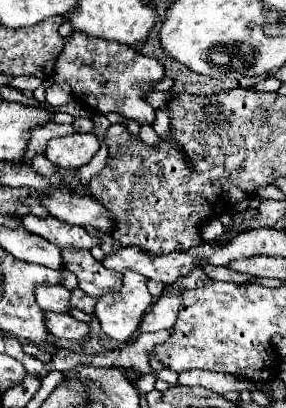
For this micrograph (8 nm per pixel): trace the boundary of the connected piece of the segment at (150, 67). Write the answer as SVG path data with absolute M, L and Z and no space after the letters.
M73 32L69 40L65 40L65 48L61 58L57 60L53 80L57 84L69 84L75 98L83 100L89 108L99 114L117 112L127 120L143 124L153 124L155 110L145 102L145 94L153 90L153 86L163 78L165 70L157 58L143 56L141 52L117 44L107 42L103 38L89 36L85 32Z

